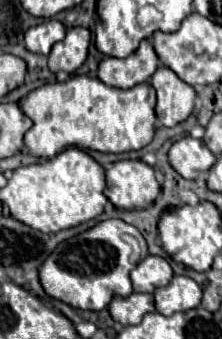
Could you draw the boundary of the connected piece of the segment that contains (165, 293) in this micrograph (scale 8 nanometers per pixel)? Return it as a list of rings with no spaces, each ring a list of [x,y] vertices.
[[[174,276],[168,286],[154,292],[156,312],[172,316],[174,312],[186,312],[200,306],[200,286],[188,276]]]

